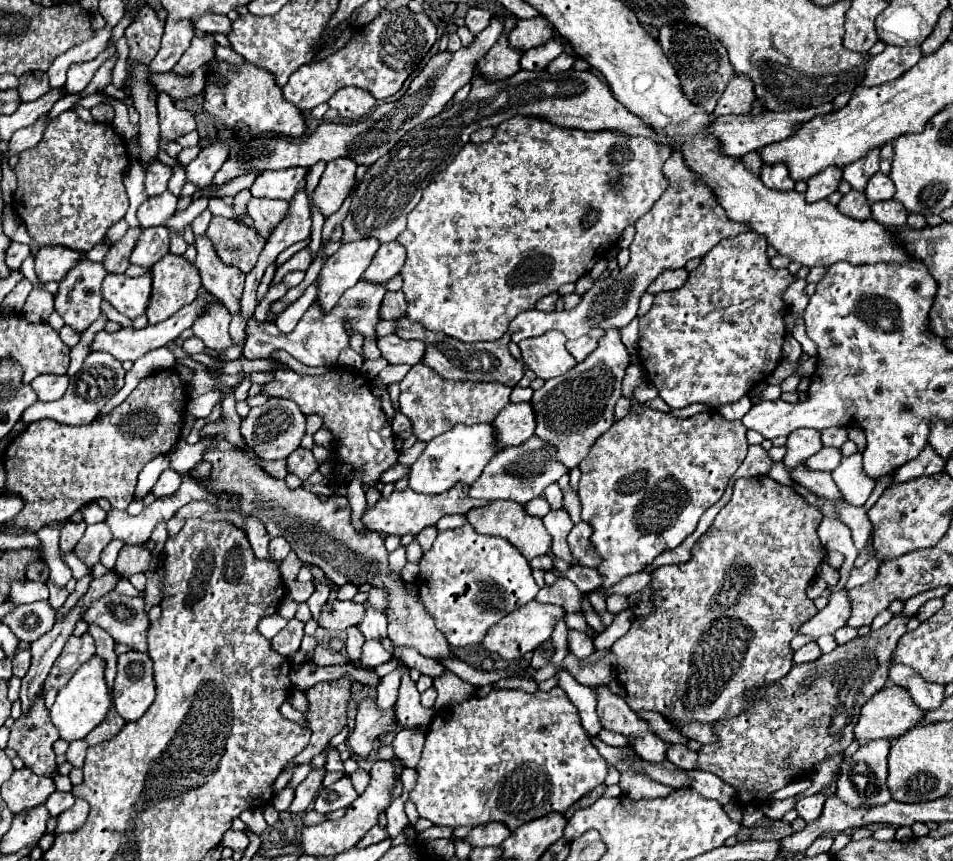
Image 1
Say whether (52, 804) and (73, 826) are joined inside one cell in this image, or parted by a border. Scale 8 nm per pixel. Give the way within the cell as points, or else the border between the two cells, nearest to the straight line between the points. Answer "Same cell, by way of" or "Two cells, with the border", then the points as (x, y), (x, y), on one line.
Two cells, with the border (56, 817), (60, 816), (63, 812), (65, 812), (65, 810), (71, 808), (71, 806), (75, 804), (76, 798)

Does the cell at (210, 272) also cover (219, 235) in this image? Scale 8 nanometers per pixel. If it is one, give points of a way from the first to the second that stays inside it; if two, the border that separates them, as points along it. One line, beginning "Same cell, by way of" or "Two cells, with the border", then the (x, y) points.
Two cells, with the border (206, 235), (209, 237), (209, 240), (211, 240), (211, 242), (213, 243), (217, 256), (225, 264), (240, 268), (241, 272), (244, 272), (246, 275)

